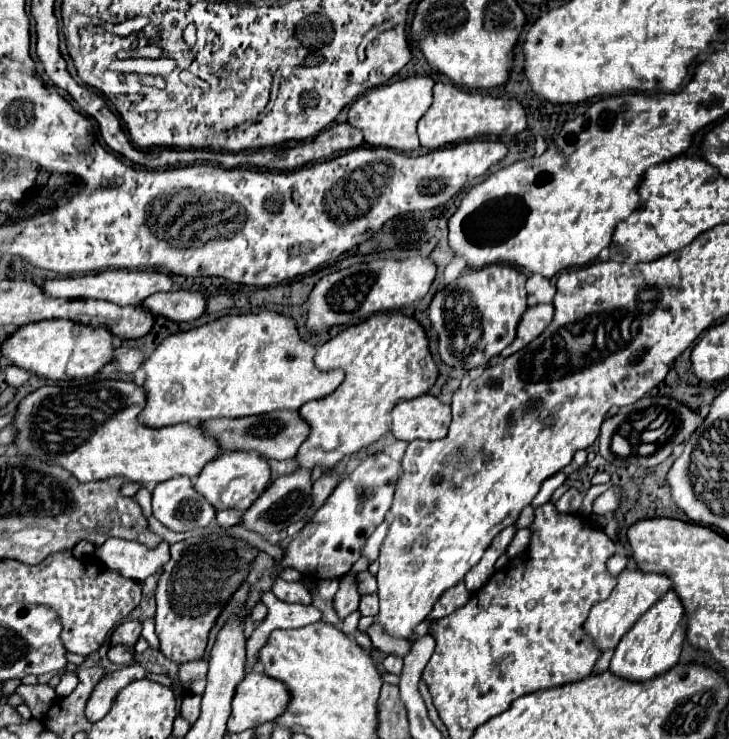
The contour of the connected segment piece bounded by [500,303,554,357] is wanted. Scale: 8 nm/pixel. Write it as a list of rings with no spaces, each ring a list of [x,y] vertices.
[[[538,303],[534,307],[528,307],[520,317],[516,339],[500,353],[500,357],[510,357],[512,353],[524,349],[532,339],[536,339],[548,327],[552,315],[554,315],[554,307],[550,303]]]

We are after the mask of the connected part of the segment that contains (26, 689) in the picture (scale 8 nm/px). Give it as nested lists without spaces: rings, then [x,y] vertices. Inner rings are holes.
[[[20,685],[16,693],[24,697],[26,705],[30,707],[36,719],[42,719],[48,713],[48,707],[54,703],[54,697],[56,697],[54,689],[48,685]]]

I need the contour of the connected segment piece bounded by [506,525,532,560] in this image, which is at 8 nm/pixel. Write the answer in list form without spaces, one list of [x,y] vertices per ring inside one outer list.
[[[531,525],[526,528],[517,530],[513,540],[506,550],[506,555],[510,560],[526,551],[528,545],[530,544],[531,535]]]

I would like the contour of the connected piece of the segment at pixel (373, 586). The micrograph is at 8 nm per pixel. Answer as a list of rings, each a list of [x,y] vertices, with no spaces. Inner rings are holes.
[[[364,571],[364,573],[358,573],[358,587],[360,587],[360,593],[362,595],[368,595],[368,593],[374,593],[378,589],[378,583],[376,583],[376,577],[370,573],[370,571]]]

